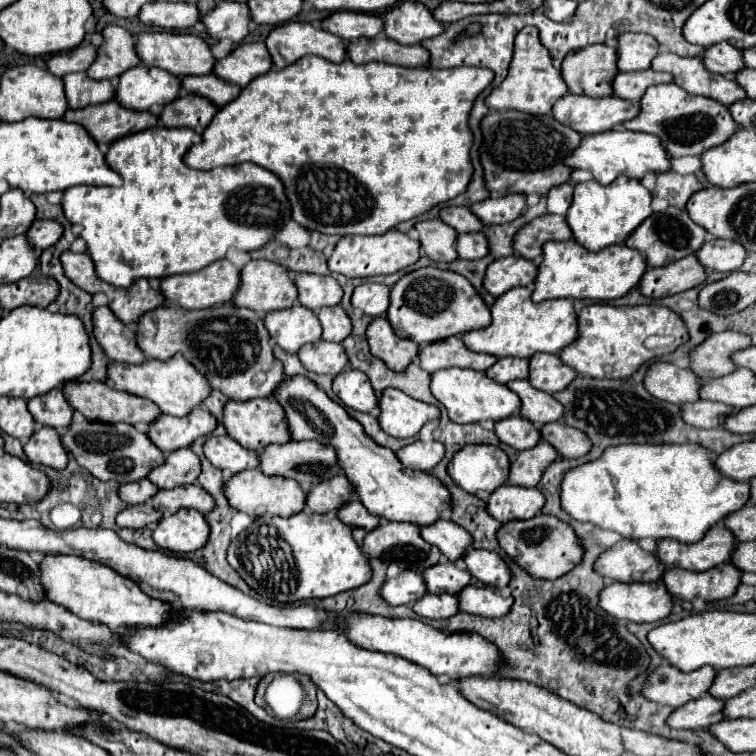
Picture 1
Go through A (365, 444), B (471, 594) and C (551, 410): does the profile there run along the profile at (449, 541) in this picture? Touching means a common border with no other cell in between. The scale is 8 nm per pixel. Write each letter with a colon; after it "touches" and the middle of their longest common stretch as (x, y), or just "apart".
A: touches (431, 523)
B: apart
C: apart

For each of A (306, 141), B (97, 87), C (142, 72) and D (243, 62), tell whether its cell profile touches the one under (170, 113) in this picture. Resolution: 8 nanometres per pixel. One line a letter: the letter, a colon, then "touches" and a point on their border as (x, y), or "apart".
A: touches (210, 120)
B: apart
C: touches (172, 100)
D: apart

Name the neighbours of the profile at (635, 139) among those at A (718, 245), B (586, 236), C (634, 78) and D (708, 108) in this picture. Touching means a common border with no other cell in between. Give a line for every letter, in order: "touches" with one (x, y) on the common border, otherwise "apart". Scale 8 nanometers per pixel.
A: apart
B: touches (615, 179)
C: apart
D: touches (650, 133)

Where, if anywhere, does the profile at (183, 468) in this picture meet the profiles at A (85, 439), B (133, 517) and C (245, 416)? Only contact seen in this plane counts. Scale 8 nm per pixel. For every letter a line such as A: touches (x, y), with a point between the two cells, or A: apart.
A: touches (157, 465)
B: apart
C: apart

